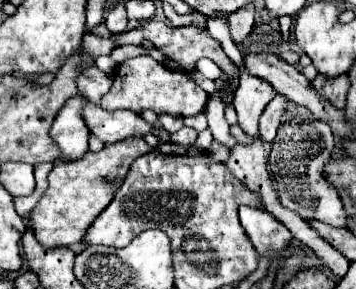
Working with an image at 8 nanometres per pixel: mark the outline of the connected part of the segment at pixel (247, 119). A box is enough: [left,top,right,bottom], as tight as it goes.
[234,75,276,137]

